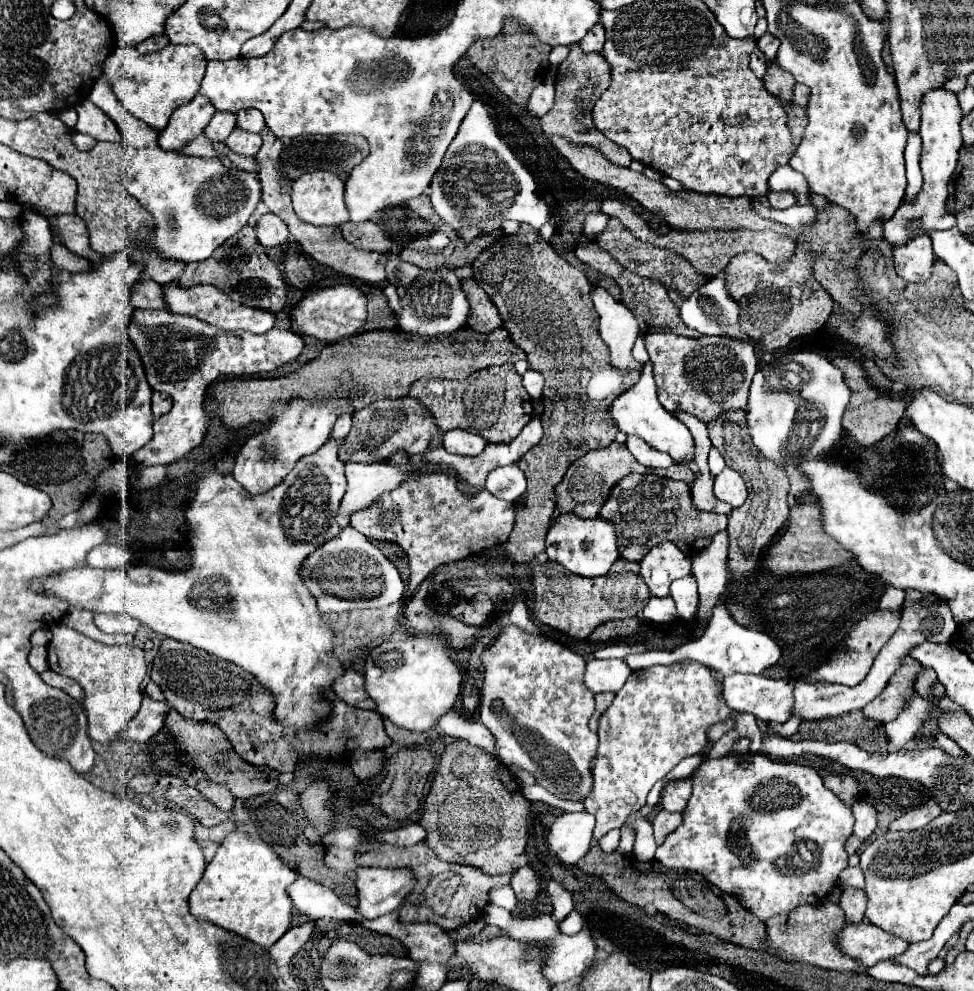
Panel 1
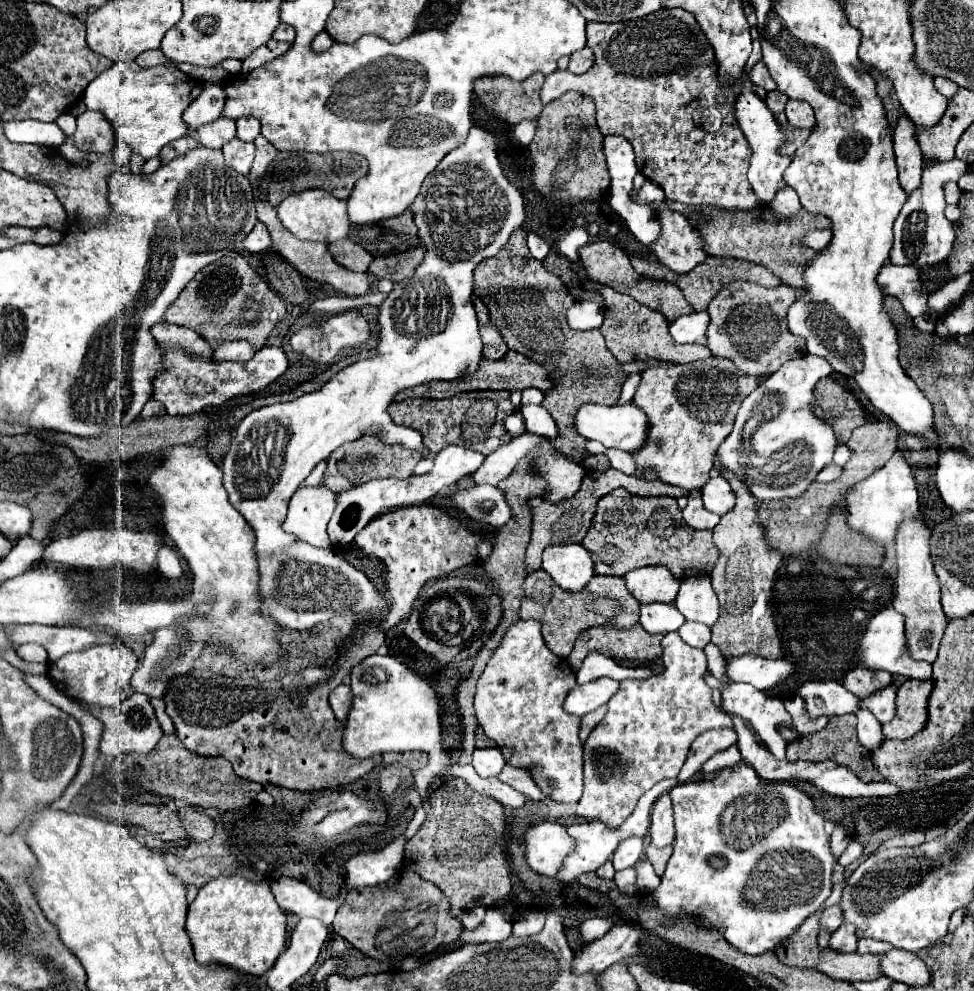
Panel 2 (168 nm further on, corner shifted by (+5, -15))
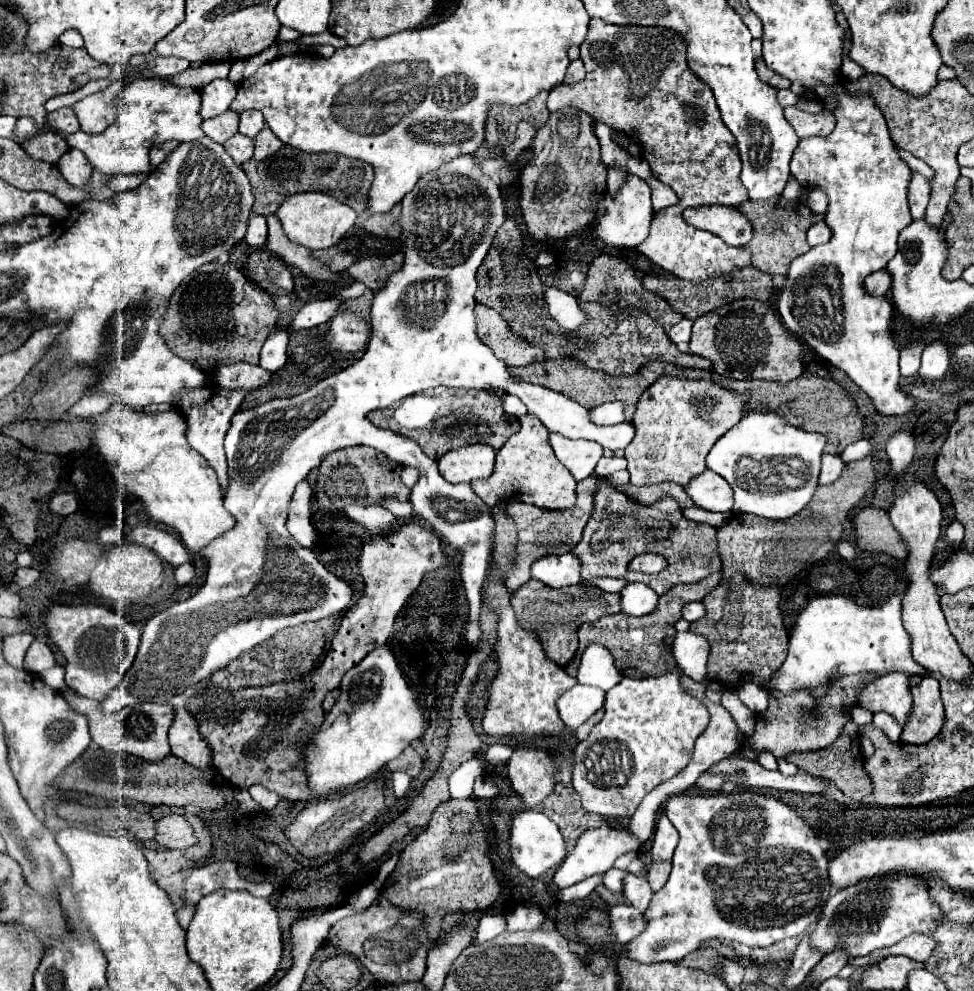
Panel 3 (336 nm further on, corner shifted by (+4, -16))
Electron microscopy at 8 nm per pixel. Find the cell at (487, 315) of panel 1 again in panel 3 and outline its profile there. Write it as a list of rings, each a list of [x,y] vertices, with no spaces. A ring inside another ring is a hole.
[[[477,304],[477,334],[493,350],[493,354],[503,360],[507,366],[525,366],[535,360],[543,360],[545,354],[541,348],[531,346],[529,342],[515,336],[507,322],[491,308]]]

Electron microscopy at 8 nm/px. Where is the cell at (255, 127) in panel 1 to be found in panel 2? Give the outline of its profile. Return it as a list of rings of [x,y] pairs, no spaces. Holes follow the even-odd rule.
[[[240,117],[236,119],[238,137],[242,141],[254,141],[260,135],[260,121],[256,117]]]

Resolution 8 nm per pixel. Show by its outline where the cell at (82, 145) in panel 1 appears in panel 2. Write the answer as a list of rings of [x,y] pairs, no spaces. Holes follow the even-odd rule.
[[[68,141],[68,143],[64,143],[62,147],[60,147],[60,153],[70,161],[70,163],[78,163],[78,161],[82,161],[84,157],[86,157],[86,153],[82,153],[82,151],[78,151],[76,147],[74,147],[74,143],[72,141]]]

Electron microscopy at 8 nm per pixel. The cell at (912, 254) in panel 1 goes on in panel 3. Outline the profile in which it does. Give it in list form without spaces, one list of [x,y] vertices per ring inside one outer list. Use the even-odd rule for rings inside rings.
[[[879,270],[865,278],[865,290],[871,296],[885,296],[891,290],[891,284],[893,284],[893,278],[891,278],[889,270]]]

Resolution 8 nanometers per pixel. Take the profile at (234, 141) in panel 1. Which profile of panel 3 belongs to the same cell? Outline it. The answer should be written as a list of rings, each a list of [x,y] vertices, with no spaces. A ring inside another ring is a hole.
[[[235,134],[233,138],[229,138],[225,144],[225,150],[229,152],[229,156],[235,160],[237,166],[241,166],[243,162],[253,158],[253,140],[241,134]]]

